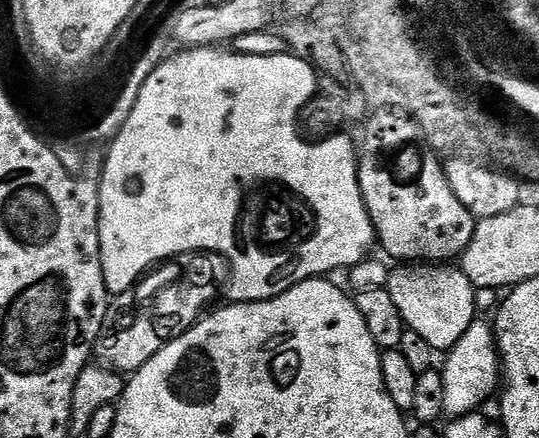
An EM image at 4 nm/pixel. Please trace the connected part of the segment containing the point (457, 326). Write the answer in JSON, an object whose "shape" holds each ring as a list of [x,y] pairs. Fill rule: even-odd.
{"shape":[[[412,262],[407,266],[393,267],[388,277],[387,290],[390,298],[394,298],[405,325],[411,331],[422,334],[422,338],[426,338],[426,342],[430,342],[430,346],[436,352],[440,352],[440,350],[447,352],[454,347],[478,314],[475,306],[477,291],[470,280],[466,278],[463,269],[456,266],[436,262]]]}

